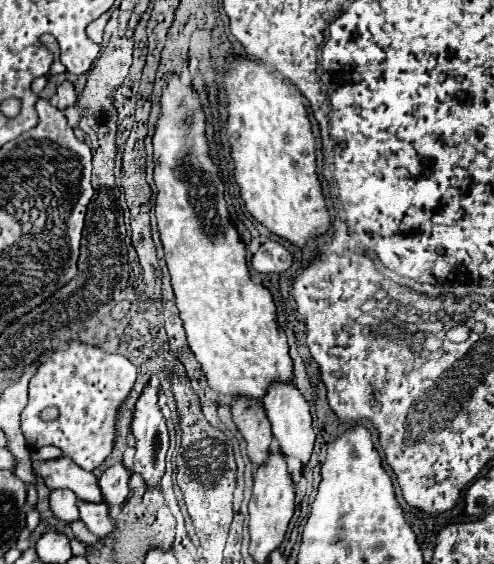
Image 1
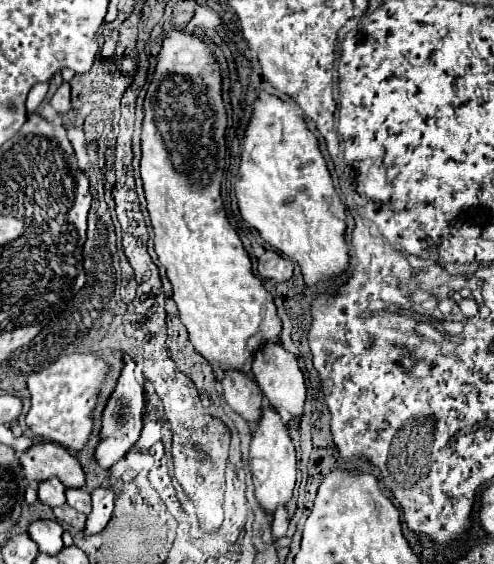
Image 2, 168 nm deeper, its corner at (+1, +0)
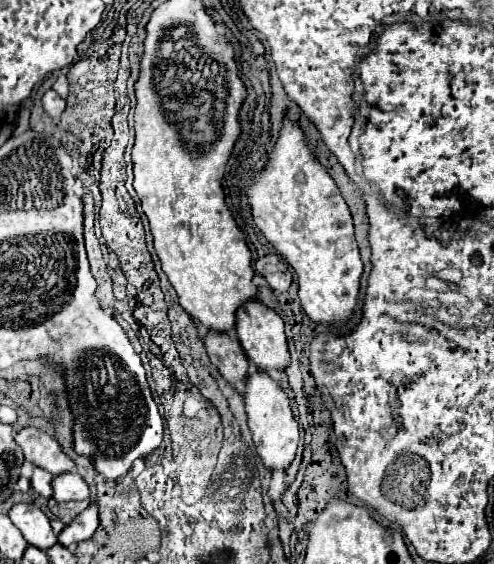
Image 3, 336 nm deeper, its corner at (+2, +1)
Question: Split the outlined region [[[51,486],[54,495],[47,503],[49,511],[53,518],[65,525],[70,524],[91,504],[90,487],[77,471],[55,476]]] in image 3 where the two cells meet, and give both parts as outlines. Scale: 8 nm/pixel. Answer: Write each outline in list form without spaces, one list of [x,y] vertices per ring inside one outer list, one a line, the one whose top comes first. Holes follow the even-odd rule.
[[[77,471],[55,476],[51,486],[54,491],[53,498],[58,502],[92,500],[90,487]]]
[[[49,498],[47,504],[53,518],[68,525],[91,504],[91,500],[58,502],[54,498]]]

